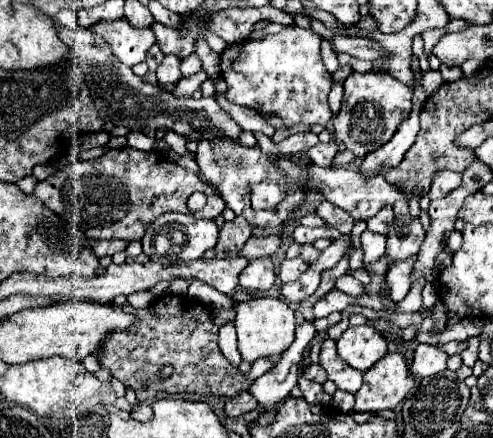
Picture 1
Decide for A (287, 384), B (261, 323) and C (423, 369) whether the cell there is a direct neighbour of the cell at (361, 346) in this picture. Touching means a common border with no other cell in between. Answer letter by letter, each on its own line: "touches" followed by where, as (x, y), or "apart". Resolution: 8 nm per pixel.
A: apart
B: apart
C: apart

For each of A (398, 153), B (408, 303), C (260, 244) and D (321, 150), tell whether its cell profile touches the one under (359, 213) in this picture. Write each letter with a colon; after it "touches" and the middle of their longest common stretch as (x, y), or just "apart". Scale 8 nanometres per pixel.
A: touches (368, 179)
B: apart
C: apart
D: touches (321, 166)

